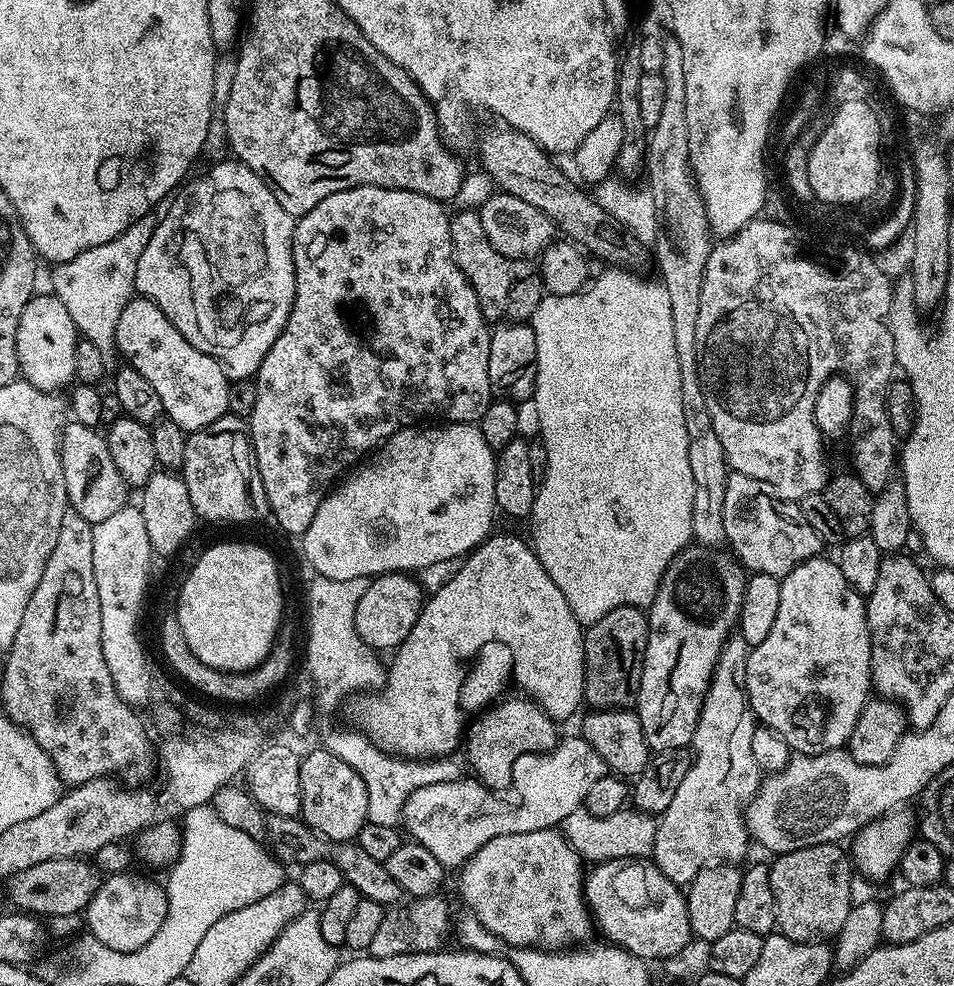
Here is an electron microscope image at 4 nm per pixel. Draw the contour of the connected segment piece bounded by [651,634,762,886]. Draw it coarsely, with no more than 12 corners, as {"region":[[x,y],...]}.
{"region":[[729,636],[651,859],[687,886],[747,850],[762,773]]}

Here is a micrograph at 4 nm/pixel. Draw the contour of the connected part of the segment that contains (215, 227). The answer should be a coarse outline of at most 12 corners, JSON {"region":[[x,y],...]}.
{"region":[[224,161],[175,193],[134,288],[233,381],[296,296],[296,220]]}

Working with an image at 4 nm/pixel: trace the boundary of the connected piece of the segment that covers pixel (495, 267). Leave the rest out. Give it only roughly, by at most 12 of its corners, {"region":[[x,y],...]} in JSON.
{"region":[[479,211],[448,225],[456,265],[484,319],[503,321],[514,279]]}

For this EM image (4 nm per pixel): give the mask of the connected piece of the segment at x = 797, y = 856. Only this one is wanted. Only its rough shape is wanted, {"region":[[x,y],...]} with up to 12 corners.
{"region":[[839,843],[771,861],[779,935],[828,942],[854,903]]}

